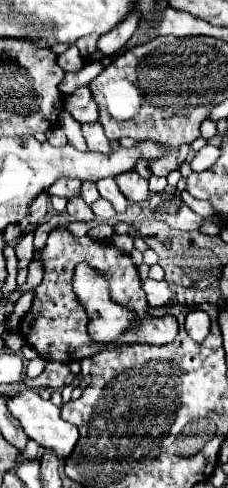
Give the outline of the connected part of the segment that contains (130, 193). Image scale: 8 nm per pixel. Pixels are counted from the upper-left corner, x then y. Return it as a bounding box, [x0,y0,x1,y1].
[114,172,150,202]

